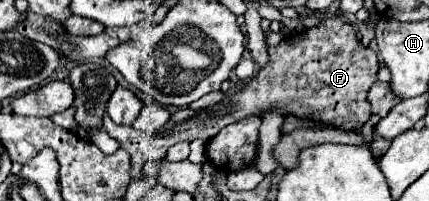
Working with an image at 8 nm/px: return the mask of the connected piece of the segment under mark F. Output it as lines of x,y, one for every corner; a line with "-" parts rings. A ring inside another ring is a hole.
335,17
335,19
325,19
321,25
317,27
311,27
311,29
305,29
303,33
293,33
289,37
283,39
281,45
277,47
271,47
269,49
269,65
265,69
261,69
257,73
257,77
249,79
247,83
247,89
243,89
241,93
233,95
233,97
227,97
225,101
209,107
209,109
201,109
201,111
193,111
189,107
185,109
177,109
173,115
171,115
171,121
155,131
155,133
147,133
147,131
139,131
135,127
123,127
123,125
115,125
111,121
111,117
105,112
103,115
103,127
107,129
107,133
117,139
120,147
125,149
131,156
133,161
133,171
131,171
131,177
137,179
143,171
143,163
147,161
153,161
153,159
159,159
159,157
165,157
167,149
179,141
193,141
193,139
211,139
213,135
217,135
225,125
231,125
231,123
237,123
239,119
245,119
247,115
259,115
261,111
267,111
271,107
279,109
283,115
287,113
293,113
297,117
305,117
305,119
315,119
315,121
321,121
325,125
333,125
333,127
339,127
339,129
345,129
345,131
359,131
361,125
371,117
371,107
369,107
369,101
367,101
367,91
369,87
373,85
373,81
377,79
377,57
371,49
363,47
359,41
357,41
357,35
353,31
353,27
349,23
345,23
343,19

